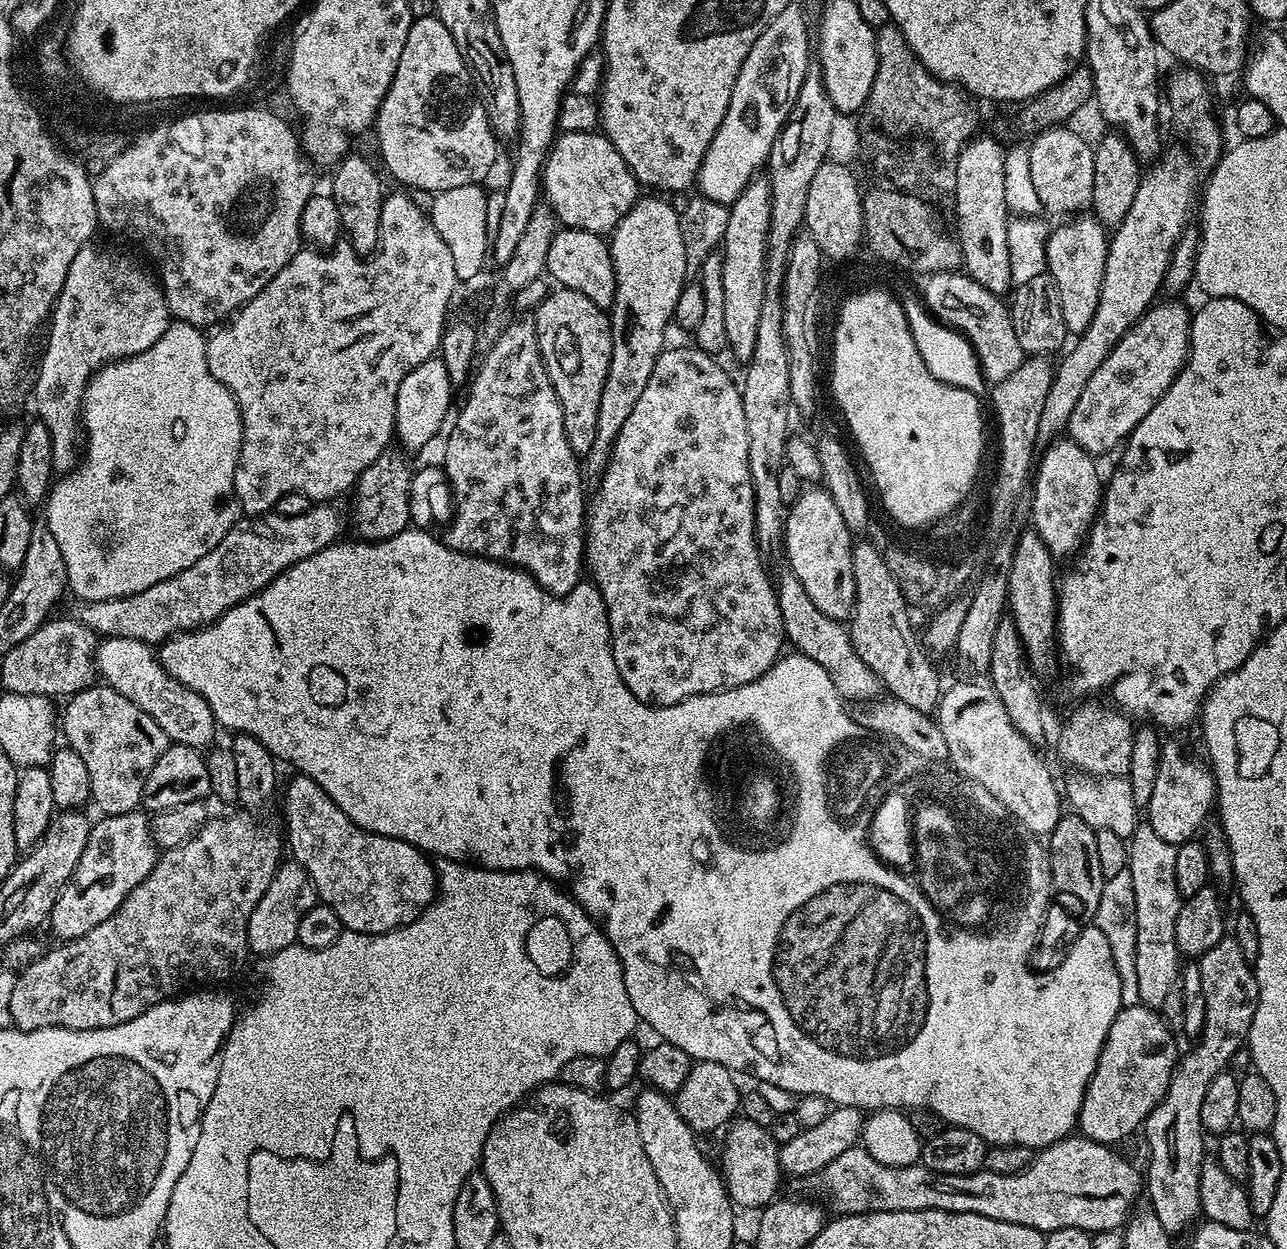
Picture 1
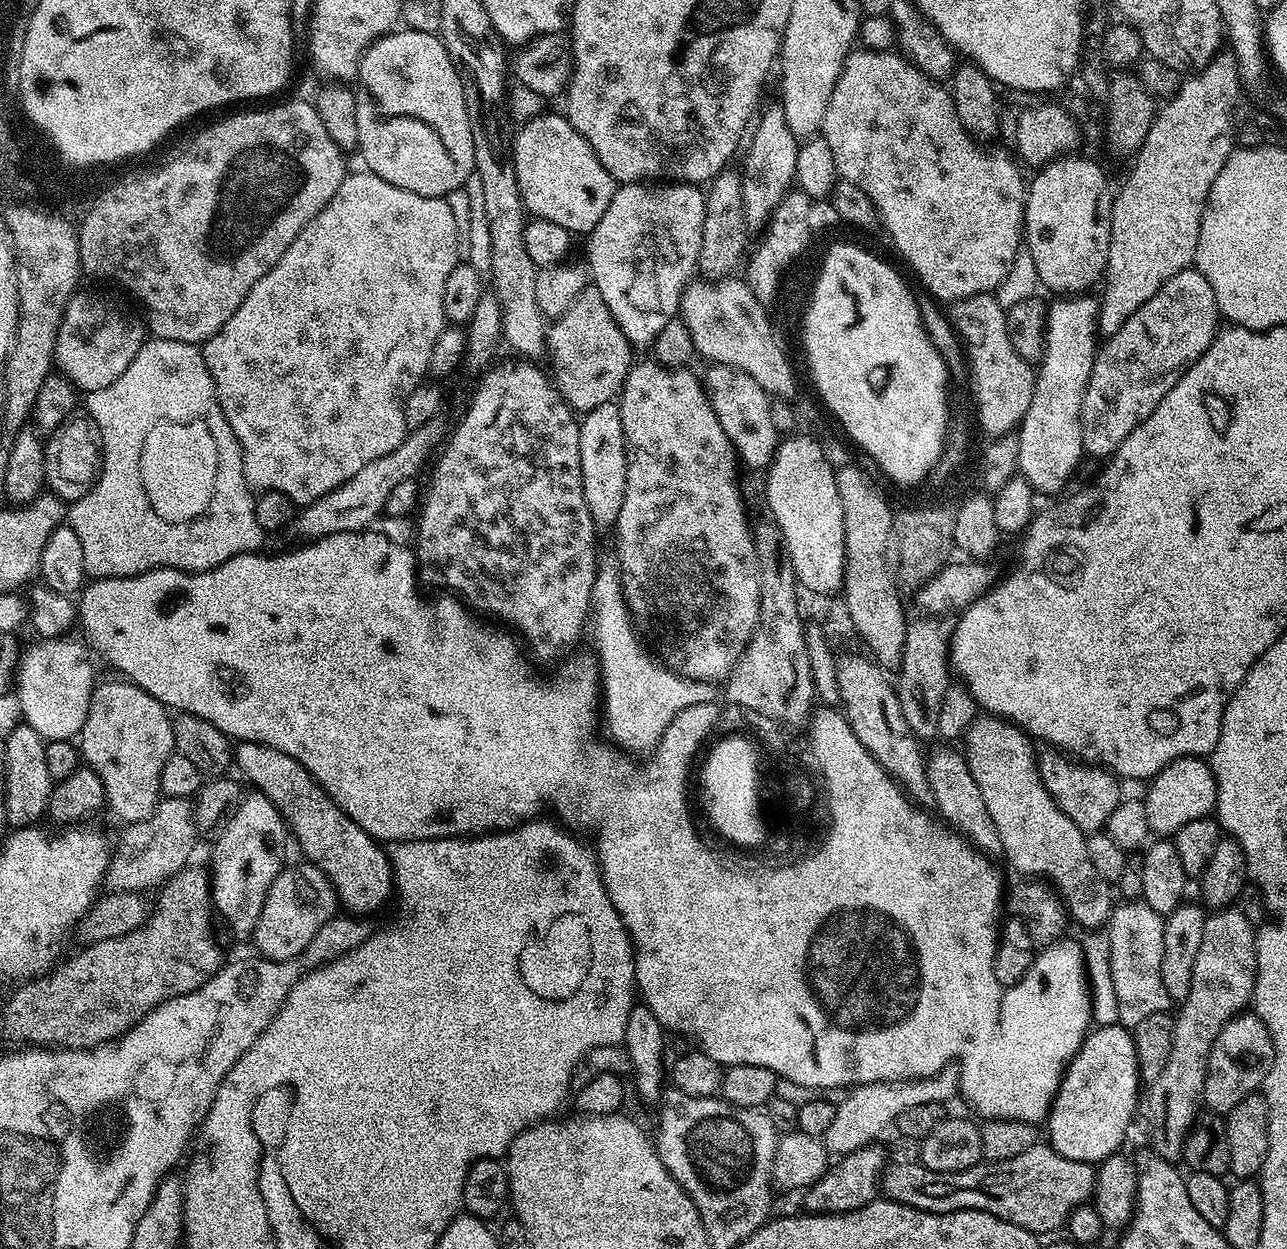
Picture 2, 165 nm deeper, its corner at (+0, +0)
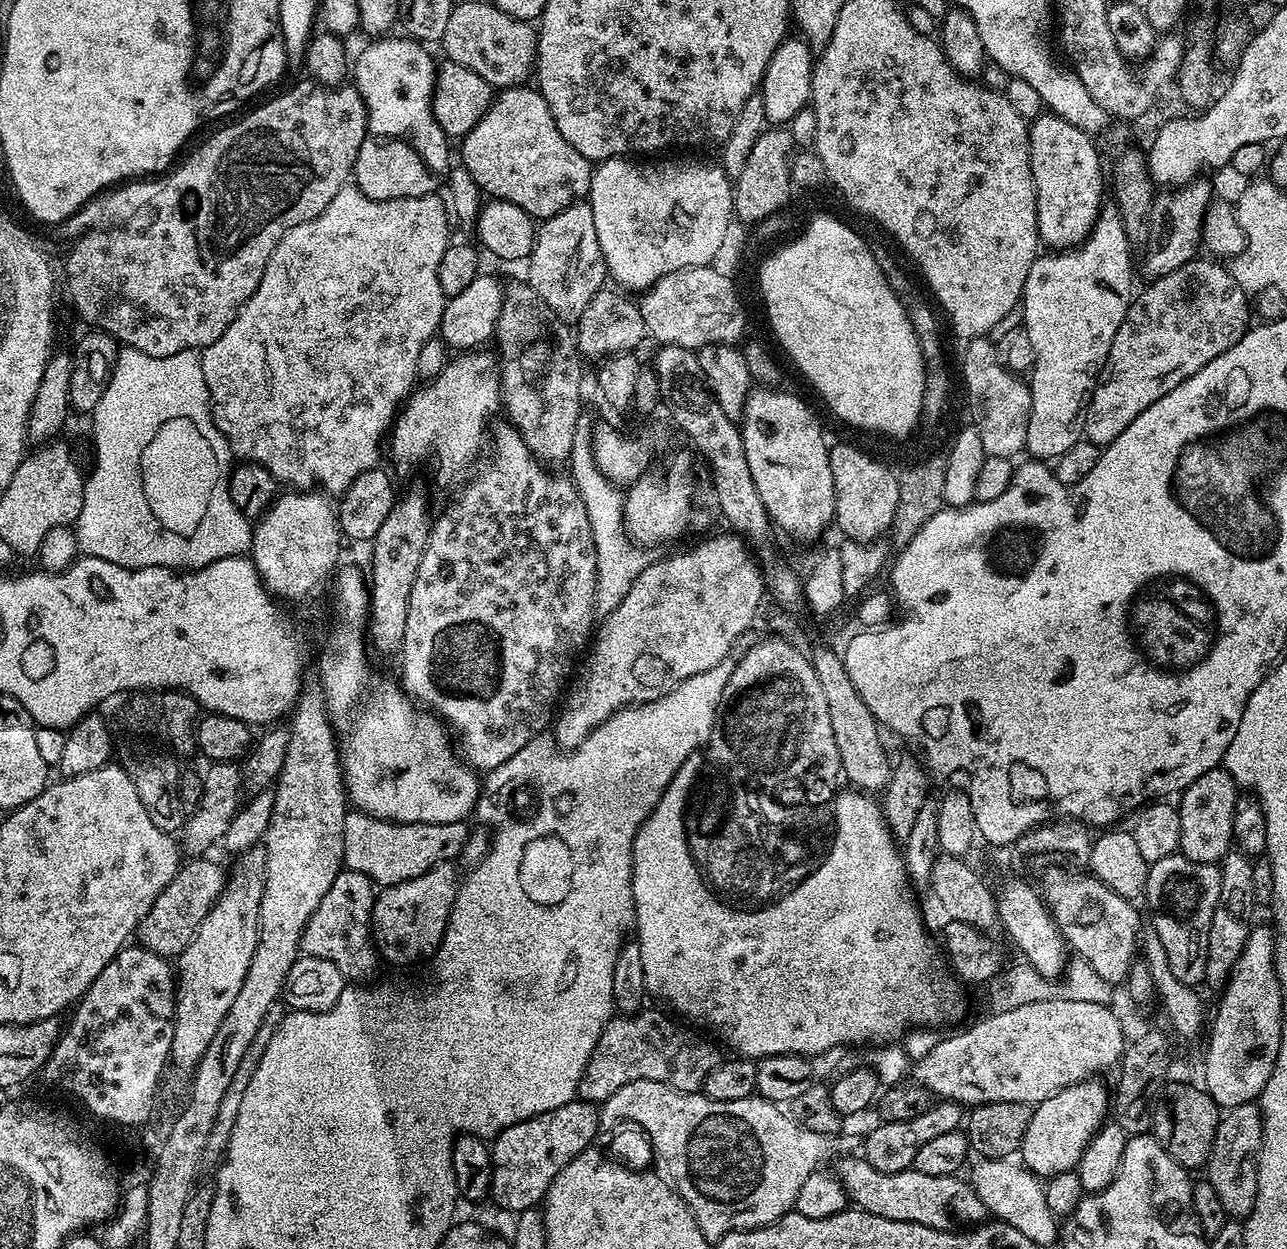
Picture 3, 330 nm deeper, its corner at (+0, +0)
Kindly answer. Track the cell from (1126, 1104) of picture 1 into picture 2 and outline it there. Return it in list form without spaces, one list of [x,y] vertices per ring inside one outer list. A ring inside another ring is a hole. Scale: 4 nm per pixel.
[[[1123,1024],[1096,1026],[1080,1044],[1076,1055],[1071,1057],[1064,1077],[1056,1089],[1056,1097],[1052,1100],[1052,1108],[1048,1111],[1046,1140],[1052,1148],[1062,1154],[1062,1158],[1070,1158],[1074,1162],[1086,1162],[1099,1165],[1107,1156],[1115,1156],[1121,1151],[1120,1143],[1132,1124],[1132,1115],[1136,1112],[1136,1103],[1142,1100],[1142,1081],[1138,1070],[1138,1054],[1132,1041],[1132,1033]]]

